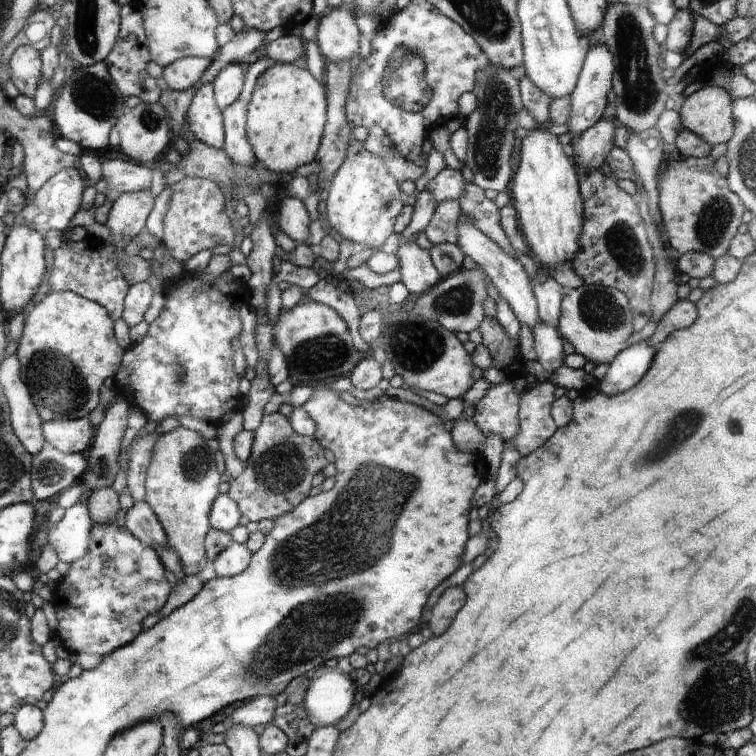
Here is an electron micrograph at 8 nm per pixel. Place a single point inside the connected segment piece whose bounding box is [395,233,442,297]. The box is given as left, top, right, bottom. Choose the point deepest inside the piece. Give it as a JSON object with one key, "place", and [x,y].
{"place":[418,273]}

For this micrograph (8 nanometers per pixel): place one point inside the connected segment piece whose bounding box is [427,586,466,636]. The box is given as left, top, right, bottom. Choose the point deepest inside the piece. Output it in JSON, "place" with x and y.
{"place":[443,612]}

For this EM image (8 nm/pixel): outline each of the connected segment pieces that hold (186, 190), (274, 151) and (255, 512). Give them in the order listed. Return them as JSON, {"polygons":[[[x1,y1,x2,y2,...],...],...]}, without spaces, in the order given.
{"polygons":[[[184,178,169,186,173,190,170,205,164,216,164,239,162,244,170,250,174,260,185,264,201,250,216,252,228,249,235,240,235,230,226,214,226,202,218,185,212,179]],[[274,63,260,78,258,78,258,82,256,82,256,88,254,88,254,92,252,93,251,99,248,103,248,110,246,116,246,136,248,142,250,143,250,148,252,148,252,152,254,152,254,156,256,156,256,160,258,164,268,170,274,172,296,172,296,168,300,166,304,166,304,164,310,164,310,162,314,162,314,154,319,152,320,143,323,140,323,130,326,126,326,92,324,92,324,88,322,88,322,84,308,72,308,70,300,70,298,66,292,66,291,63]],[[278,411,264,415,260,426,253,432,253,447,248,462,244,463,240,476,229,482,228,496,236,502,241,514,252,522,280,519,280,516,294,511,308,496,308,492,312,488,312,478,316,476,316,472,320,472,326,466,322,445,316,440,316,437,297,433,290,423,282,414,278,414]]]}

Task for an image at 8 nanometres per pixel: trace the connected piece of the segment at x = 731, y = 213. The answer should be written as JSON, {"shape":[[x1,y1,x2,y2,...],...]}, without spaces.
{"shape":[[671,147,663,155,658,176,656,176,656,188,658,188,658,210,662,218,663,228,668,234,670,247,676,255,683,255,689,252,706,253,713,259,724,256,731,248,732,240,738,234,738,228,742,224,742,214,744,214,744,204,740,197,731,191,726,184,726,178,722,178,716,168,714,168,714,158,688,157,679,153,677,149]]}

